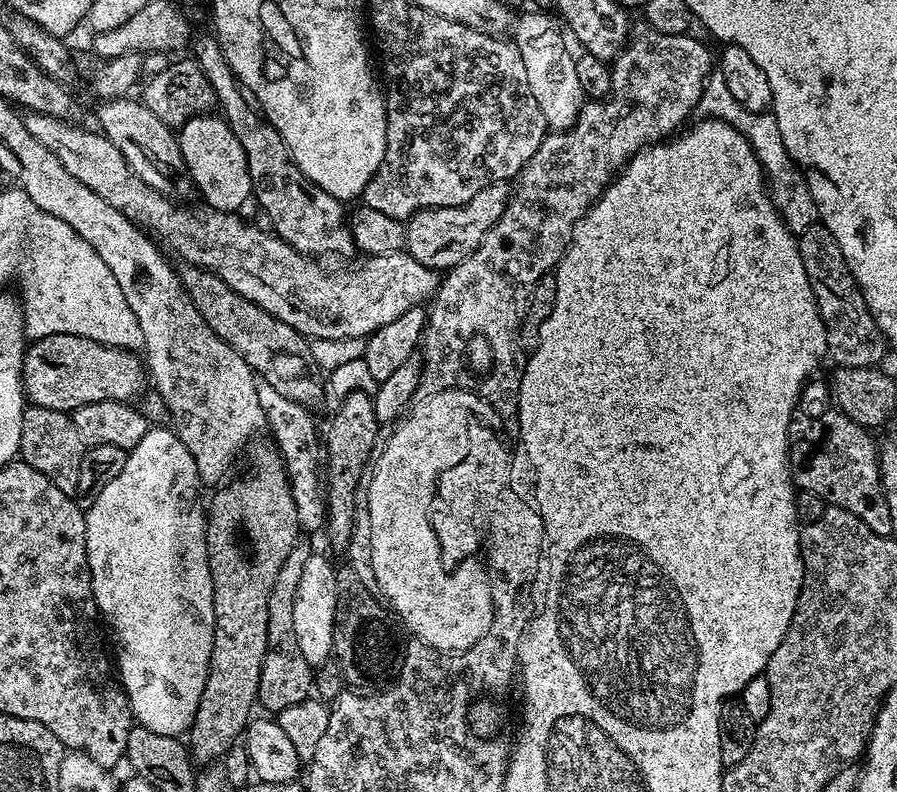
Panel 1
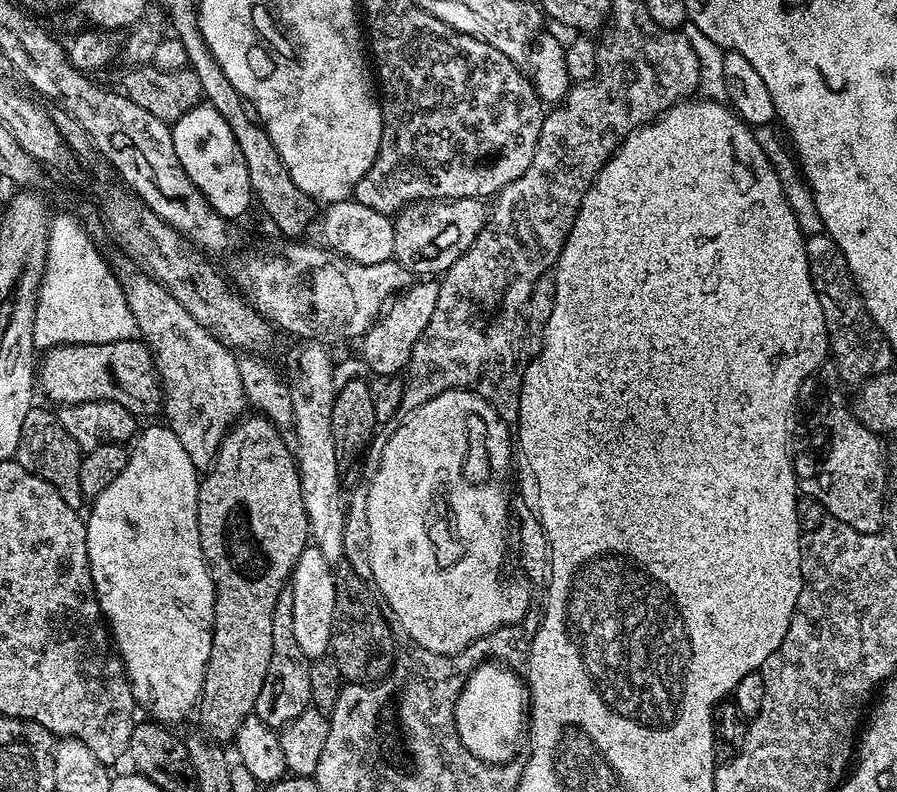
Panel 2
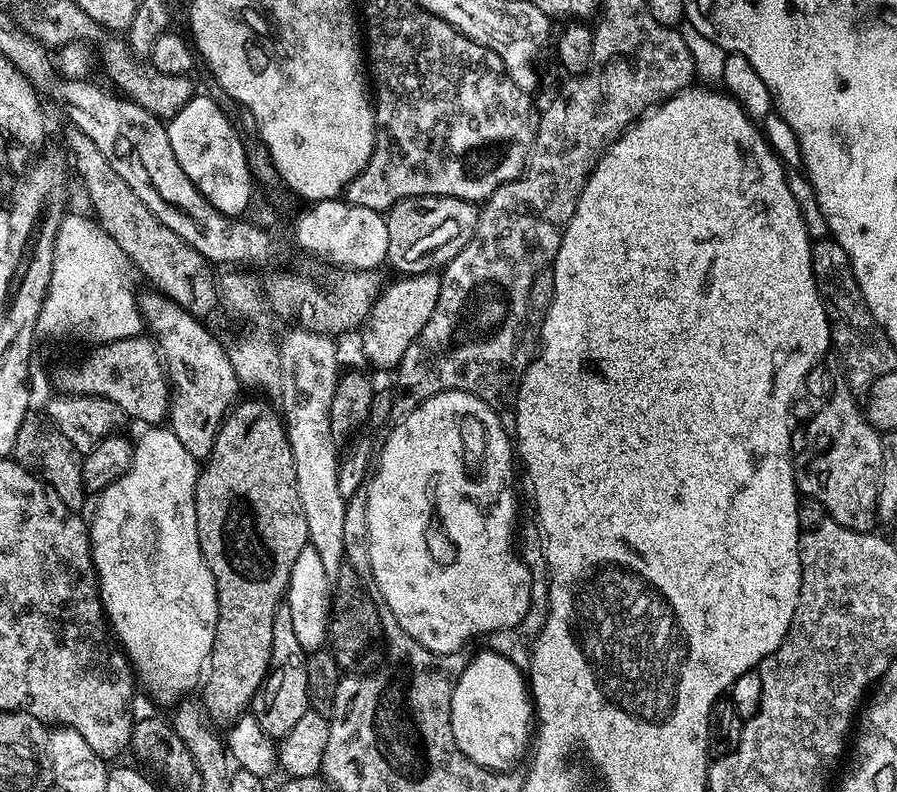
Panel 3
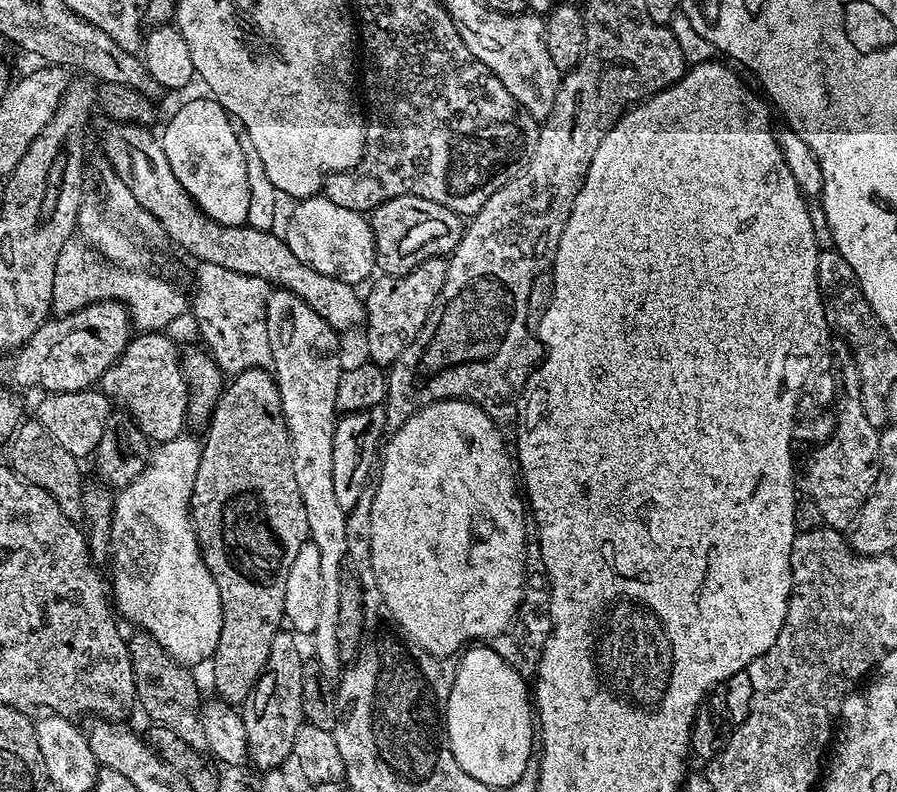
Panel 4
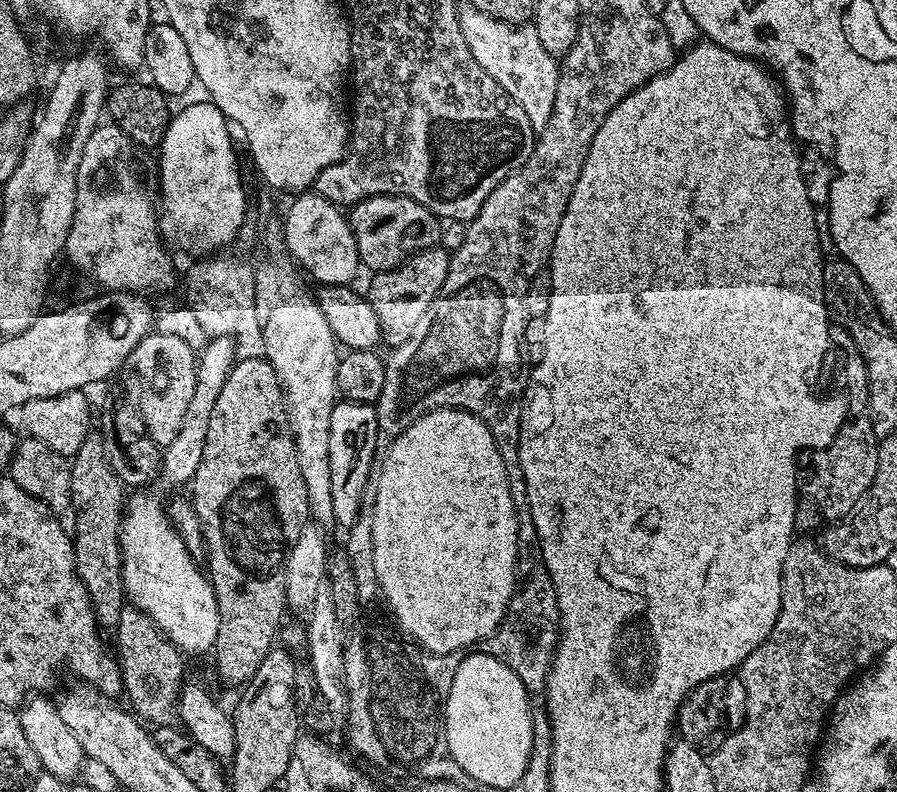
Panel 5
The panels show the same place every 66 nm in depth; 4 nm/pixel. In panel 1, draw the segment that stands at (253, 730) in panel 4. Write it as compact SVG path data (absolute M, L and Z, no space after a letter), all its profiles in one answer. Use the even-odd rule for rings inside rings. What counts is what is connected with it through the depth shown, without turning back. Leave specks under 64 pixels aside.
M304 542L297 543L296 547L290 550L290 554L282 562L282 570L278 570L278 578L274 578L274 590L270 590L270 598L268 599L268 621L266 622L266 634L268 635L268 649L264 655L264 661L262 662L262 674L260 675L260 685L258 686L258 704L262 709L265 708L265 713L278 714L282 710L286 710L286 706L294 706L302 700L309 699L310 693L314 688L314 668L306 662L306 657L302 655L302 649L298 647L298 634L294 634L294 598L298 594L298 582L302 582L302 569L306 567L310 555L310 549L304 545Z

